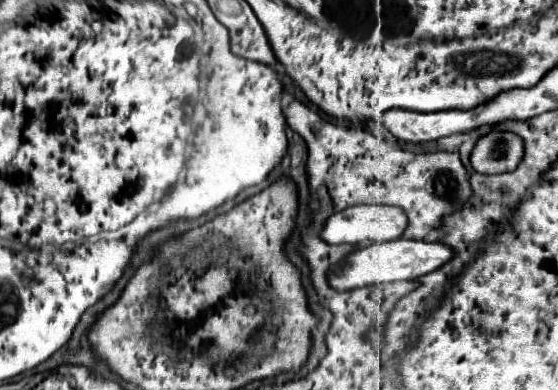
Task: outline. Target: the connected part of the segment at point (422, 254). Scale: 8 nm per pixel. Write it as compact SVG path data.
M403 237L395 241L387 241L387 243L373 243L345 257L341 265L335 265L335 269L331 271L331 285L335 289L347 291L355 287L381 285L389 281L417 279L443 267L451 257L453 257L453 249L441 243L427 243L427 241L415 241L415 239L403 239Z

